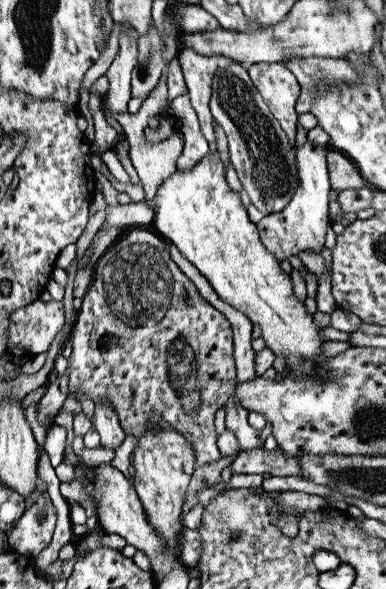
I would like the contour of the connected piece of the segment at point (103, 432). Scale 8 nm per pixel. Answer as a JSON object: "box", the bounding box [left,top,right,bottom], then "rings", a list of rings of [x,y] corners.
{"box":[94,403,126,449],"rings":[[[100,403],[94,409],[94,429],[100,435],[100,449],[118,449],[120,443],[126,439],[126,431],[120,427],[120,419],[118,413],[114,409],[114,405],[108,403]]]}

